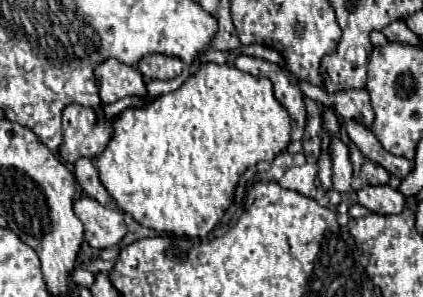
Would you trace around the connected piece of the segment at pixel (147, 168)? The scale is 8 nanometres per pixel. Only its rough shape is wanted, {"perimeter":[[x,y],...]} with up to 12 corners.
{"perimeter":[[201,62],[111,122],[117,208],[205,238],[287,148],[267,78]]}

